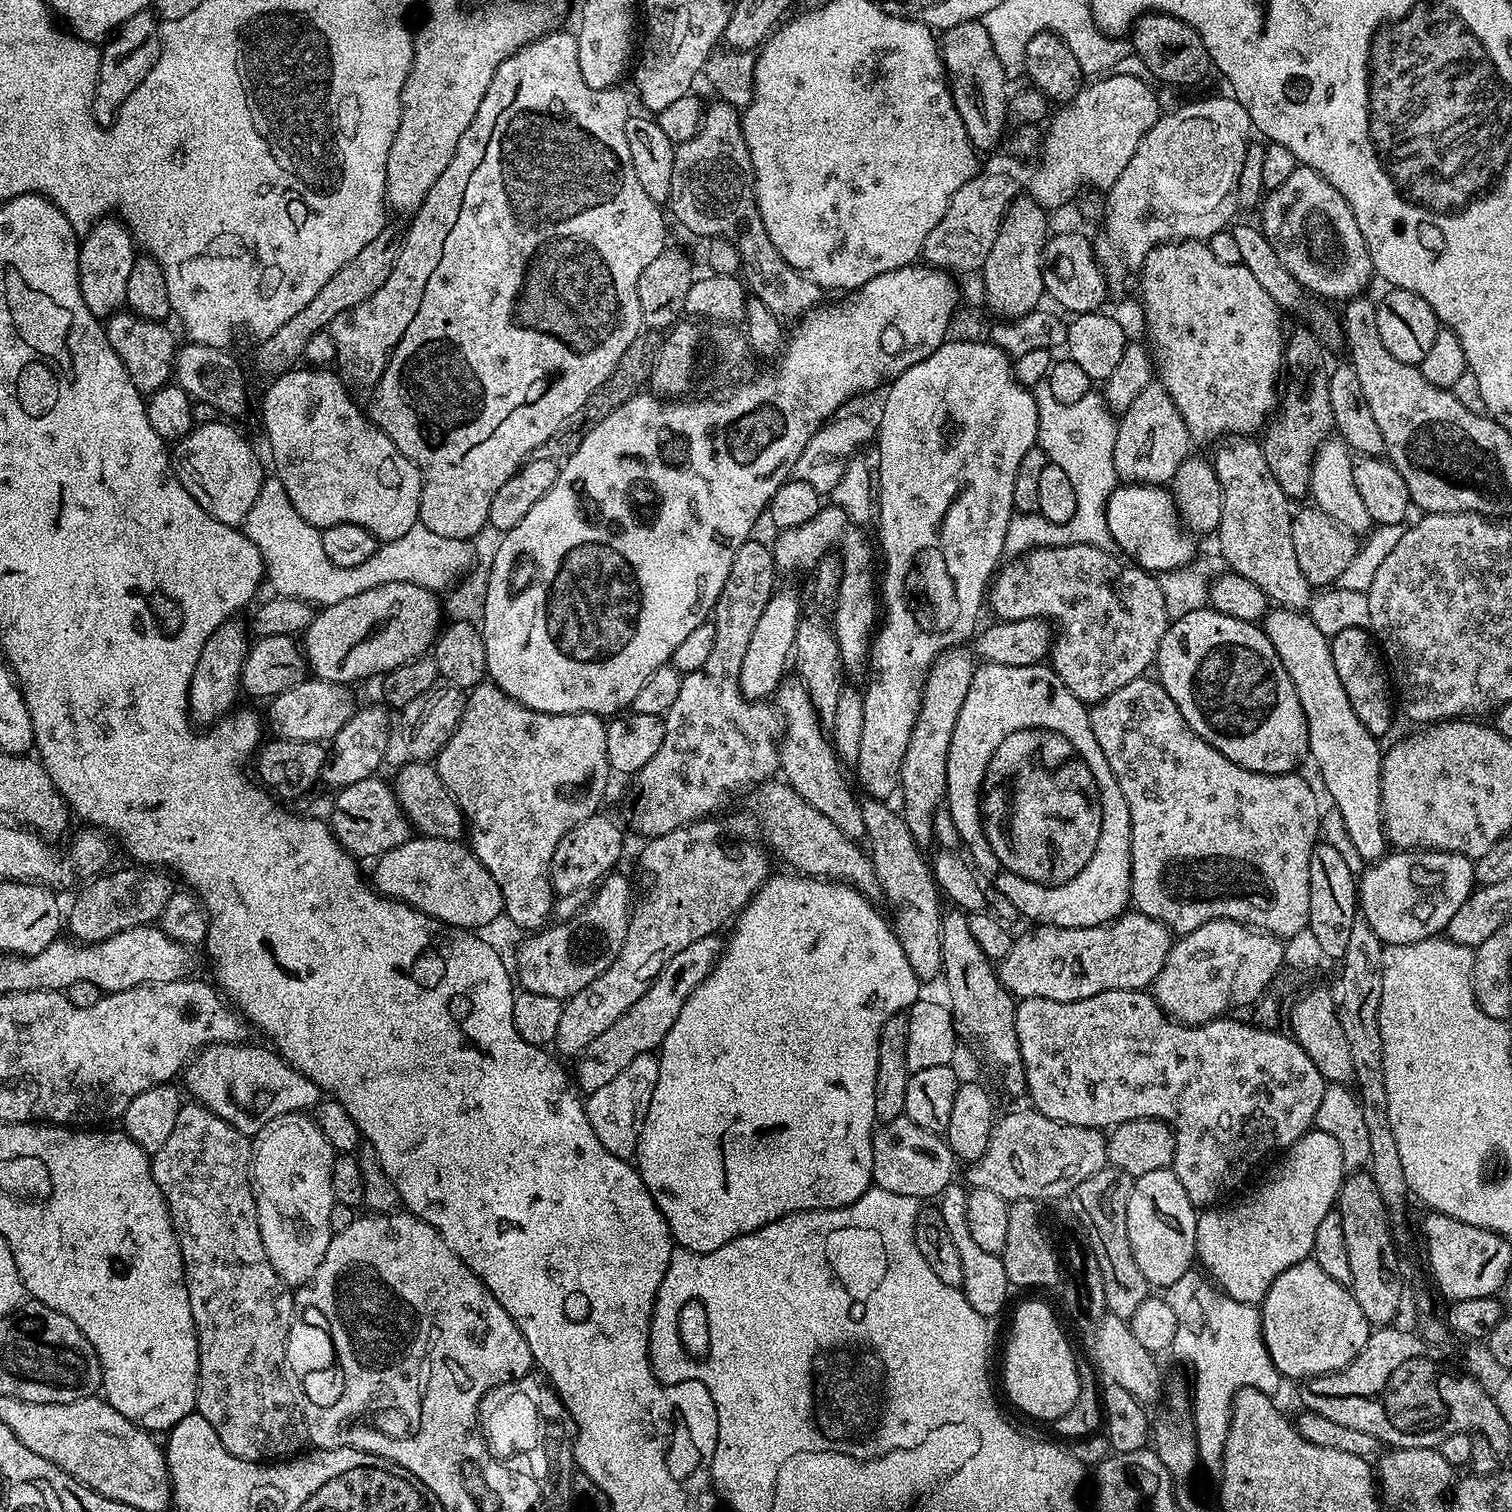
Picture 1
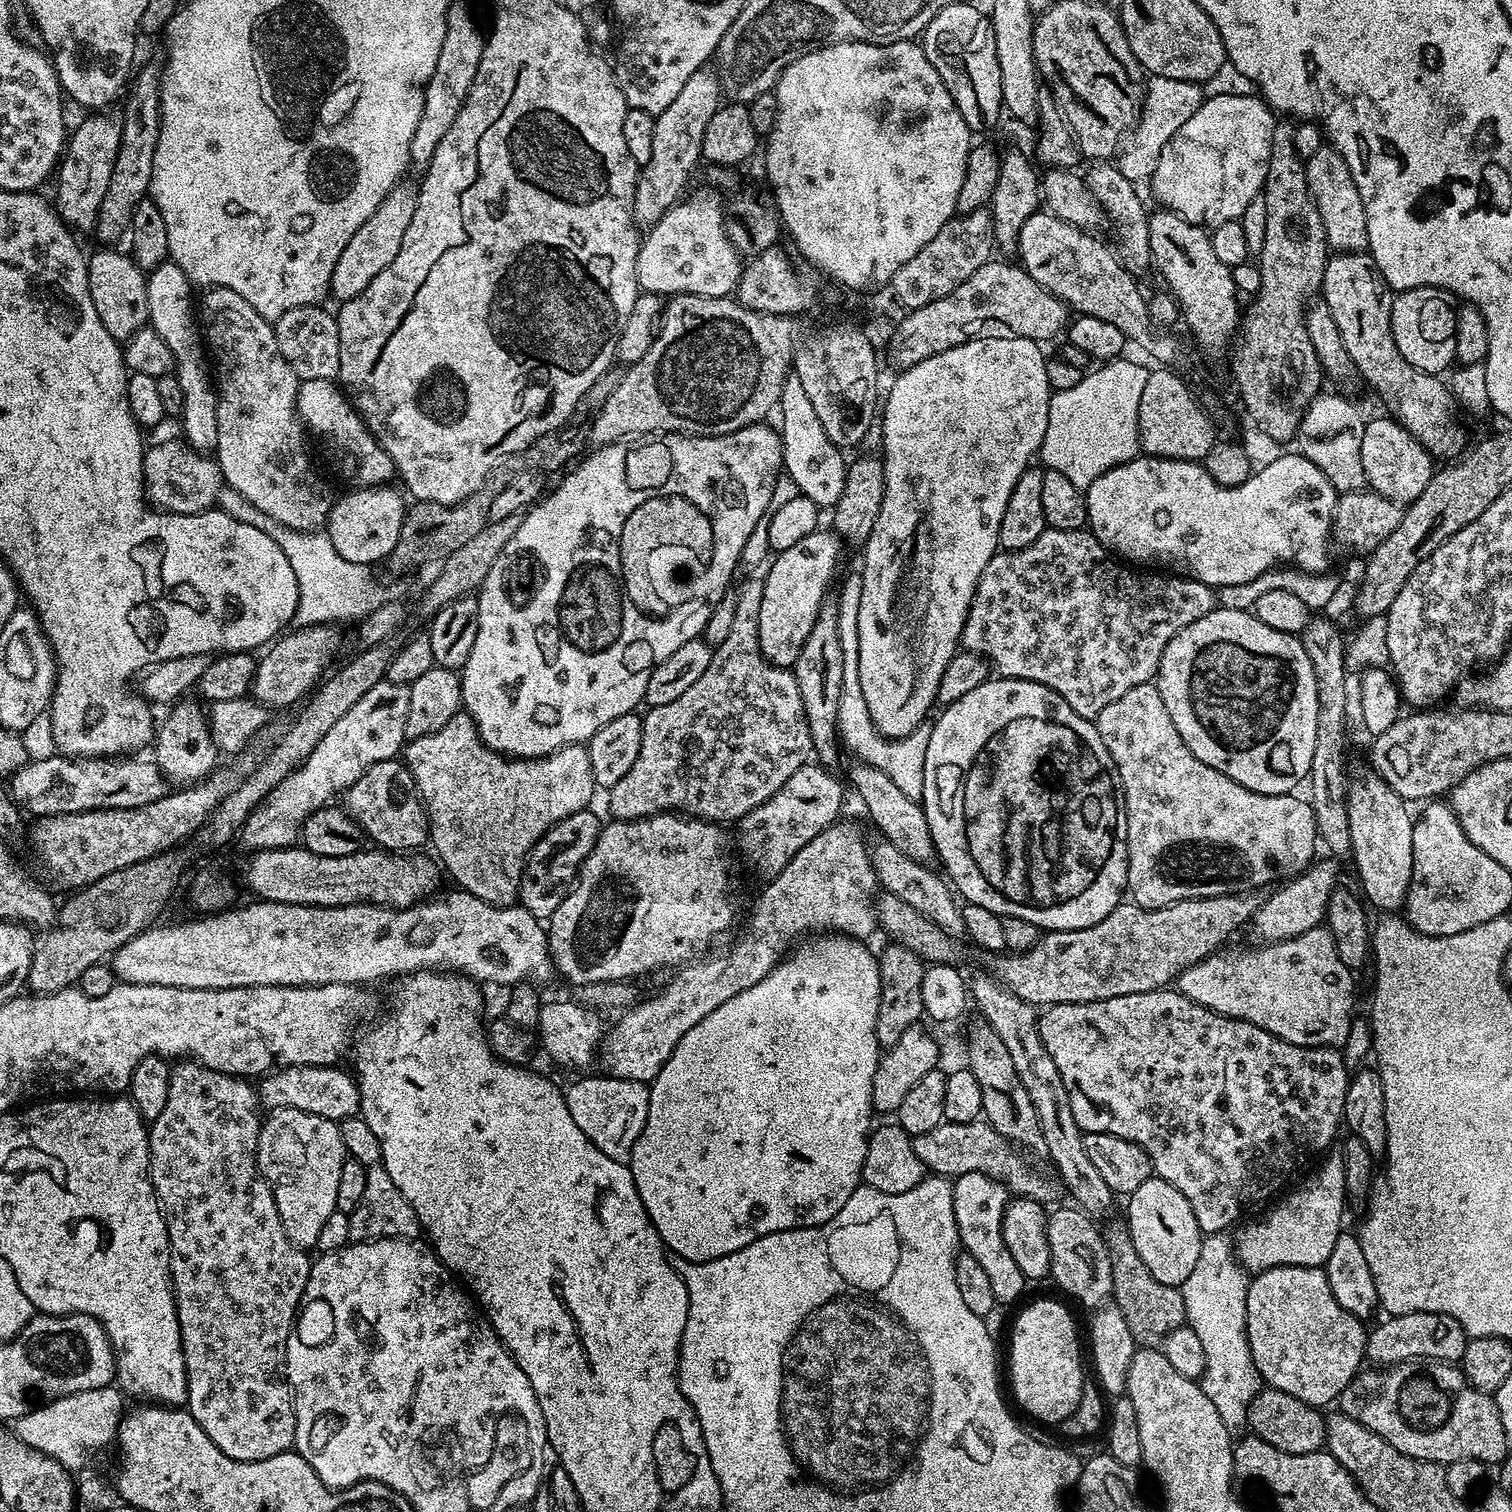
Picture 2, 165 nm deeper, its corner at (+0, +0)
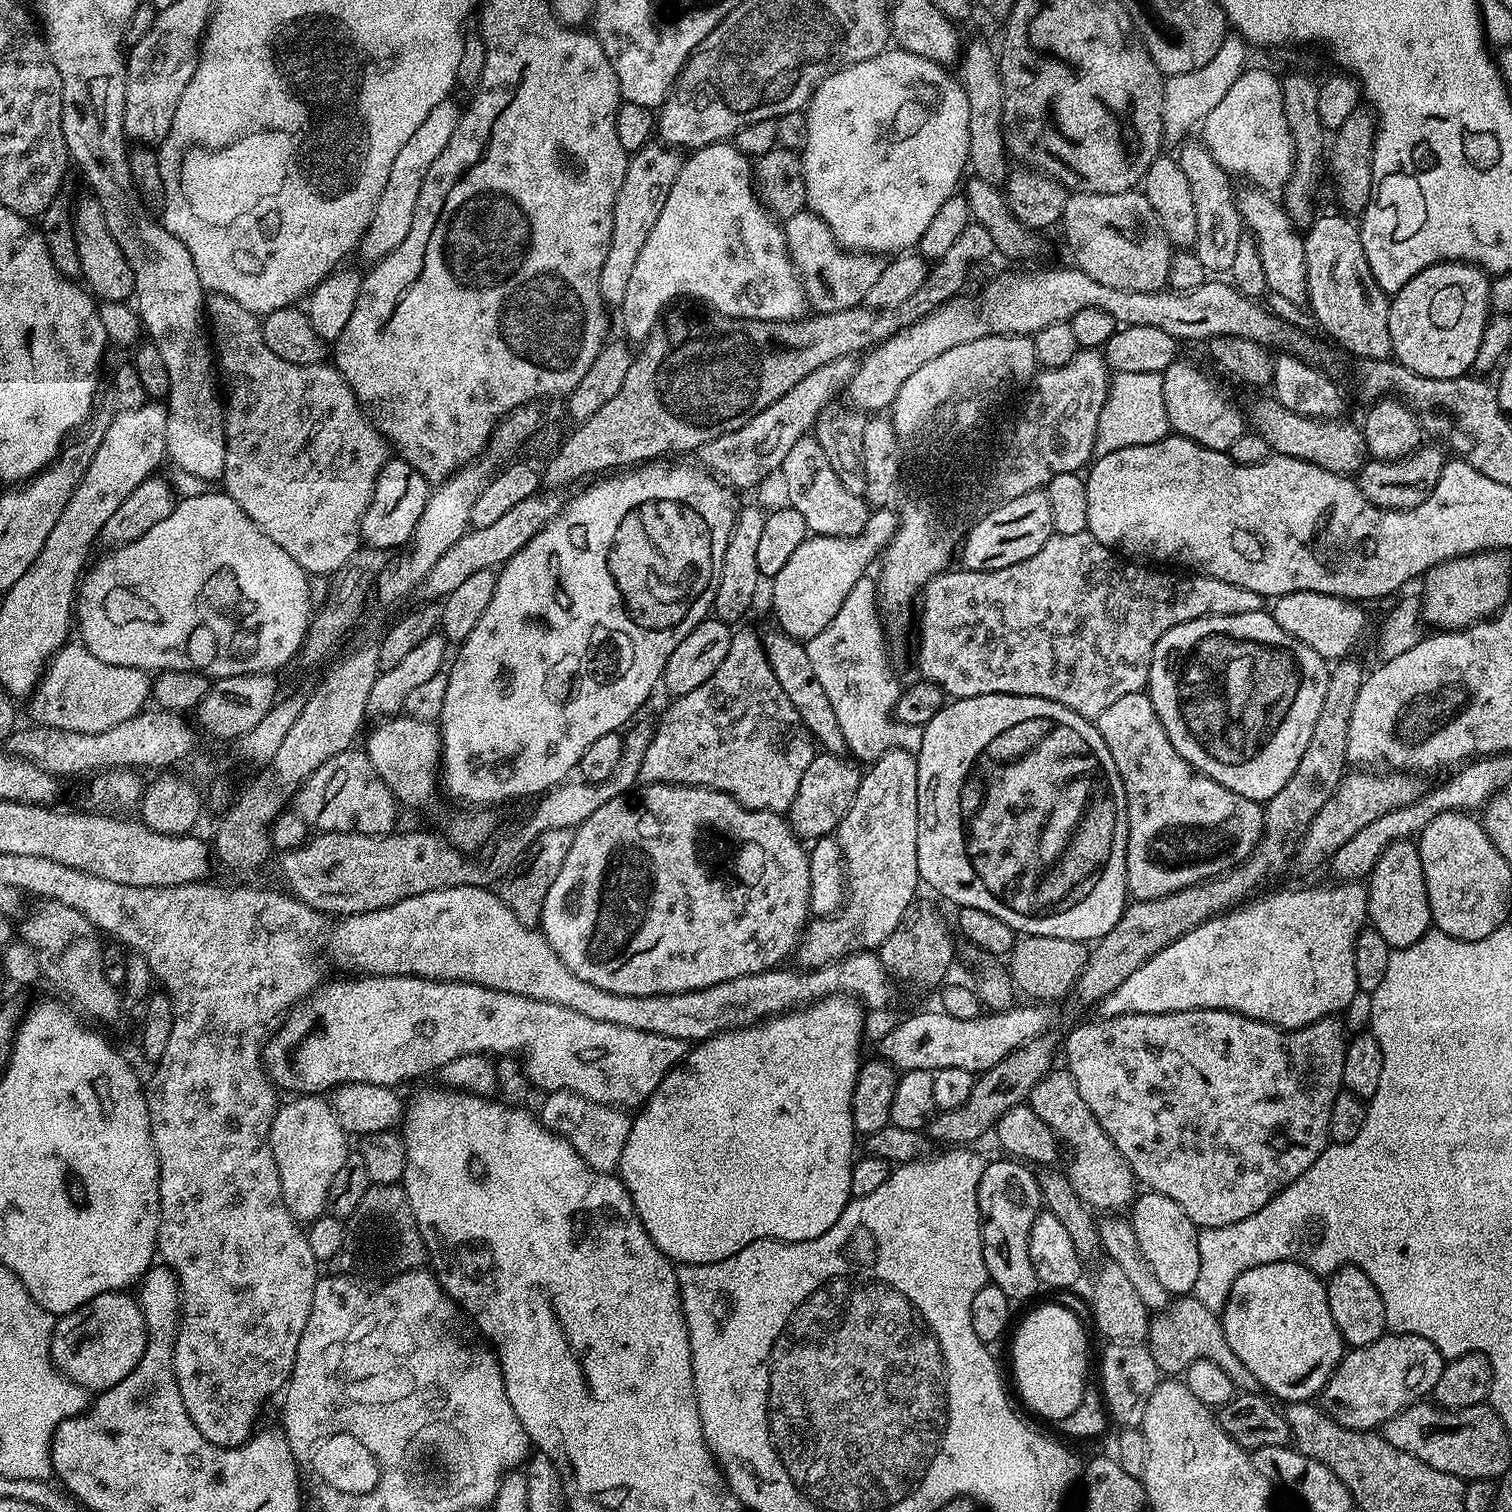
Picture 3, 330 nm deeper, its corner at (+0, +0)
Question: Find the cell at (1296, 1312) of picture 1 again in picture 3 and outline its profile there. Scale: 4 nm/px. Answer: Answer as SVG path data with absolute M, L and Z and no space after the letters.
M1296 1258L1238 1274L1219 1317L1238 1362L1254 1374L1265 1393L1280 1402L1319 1397L1346 1351L1338 1326L1334 1326L1334 1314L1330 1314L1325 1281Z

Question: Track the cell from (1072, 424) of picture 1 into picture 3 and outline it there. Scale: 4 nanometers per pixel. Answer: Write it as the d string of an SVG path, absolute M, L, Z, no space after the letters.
M1159 372L1115 373L1109 383L1106 402L1099 414L1095 436L1096 456L1128 449L1134 445L1150 445L1169 435L1169 420L1166 418L1165 399L1162 398L1162 374Z

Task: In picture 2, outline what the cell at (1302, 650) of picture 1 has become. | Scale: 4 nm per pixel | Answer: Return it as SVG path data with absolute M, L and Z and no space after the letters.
M1365 770L1361 776L1353 775L1348 785L1348 817L1350 818L1350 842L1352 851L1350 860L1356 863L1356 872L1360 875L1360 888L1363 899L1373 904L1384 914L1396 914L1403 909L1404 899L1410 886L1412 867L1414 866L1414 815L1409 801L1401 798L1379 775Z

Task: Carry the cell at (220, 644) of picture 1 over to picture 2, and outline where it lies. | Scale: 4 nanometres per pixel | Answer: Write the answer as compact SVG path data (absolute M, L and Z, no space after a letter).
M184 698L179 702L173 703L171 707L167 709L168 717L164 721L159 721L158 727L154 732L154 759L156 765L163 770L165 776L169 781L176 786L191 786L197 782L205 779L217 767L218 761L218 749L212 742L212 731L208 729L208 717L205 709L199 708L194 701L188 700L192 698Z

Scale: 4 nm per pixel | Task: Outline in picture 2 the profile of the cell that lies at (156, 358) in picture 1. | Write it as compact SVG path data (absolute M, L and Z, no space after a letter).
M104 246L101 252L88 256L88 285L90 302L102 318L102 326L118 342L127 342L138 330L148 324L148 299L146 298L146 274L135 264L127 251L115 252L112 246Z

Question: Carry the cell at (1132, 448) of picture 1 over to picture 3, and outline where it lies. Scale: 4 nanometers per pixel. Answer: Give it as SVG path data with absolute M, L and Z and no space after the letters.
M1177 358L1162 373L1162 398L1165 399L1166 418L1169 429L1175 435L1198 442L1210 450L1227 452L1237 438L1242 438L1246 430L1246 416L1232 400L1227 400L1212 385L1212 380L1204 372L1199 372L1183 358Z

